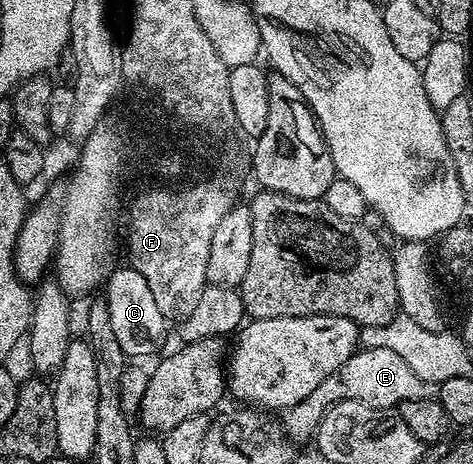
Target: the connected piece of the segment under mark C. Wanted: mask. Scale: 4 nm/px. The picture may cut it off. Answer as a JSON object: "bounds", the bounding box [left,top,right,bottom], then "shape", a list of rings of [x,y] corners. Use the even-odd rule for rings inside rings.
{"bounds":[105,266,169,358],"shape":[[[130,266],[116,267],[107,277],[105,299],[109,306],[109,318],[113,325],[113,335],[128,358],[151,356],[167,340],[169,321],[161,314],[157,301],[145,282],[145,277],[137,274]],[[107,292],[107,293],[106,293]]]}

